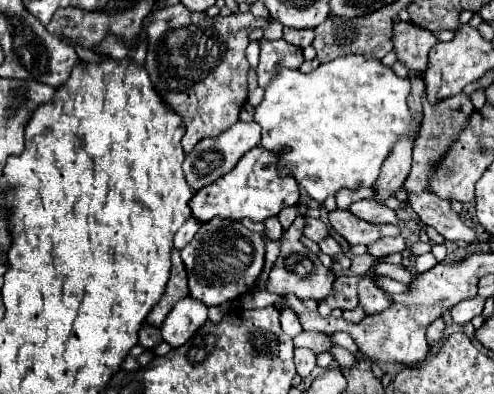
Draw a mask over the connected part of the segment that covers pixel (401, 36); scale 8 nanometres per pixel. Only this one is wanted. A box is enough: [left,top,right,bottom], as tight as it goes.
[393,22,437,74]

